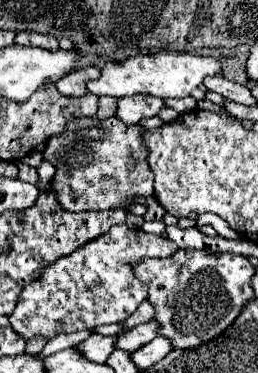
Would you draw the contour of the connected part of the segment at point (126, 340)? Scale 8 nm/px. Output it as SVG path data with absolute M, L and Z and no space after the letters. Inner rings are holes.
M148 321L148 323L144 323L144 325L132 327L132 329L128 329L126 333L118 335L116 347L132 353L132 351L136 351L138 347L142 347L144 343L150 343L150 339L156 339L158 335L160 335L160 333L158 333L158 323L156 323L156 321Z

